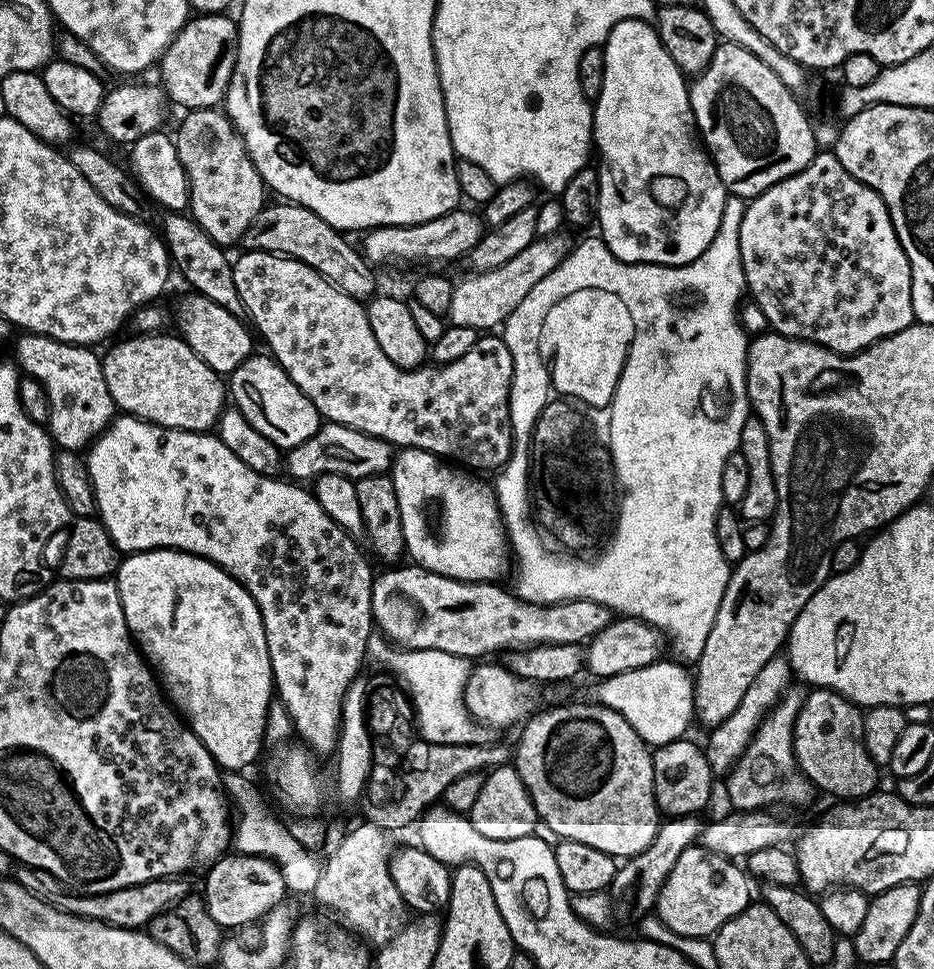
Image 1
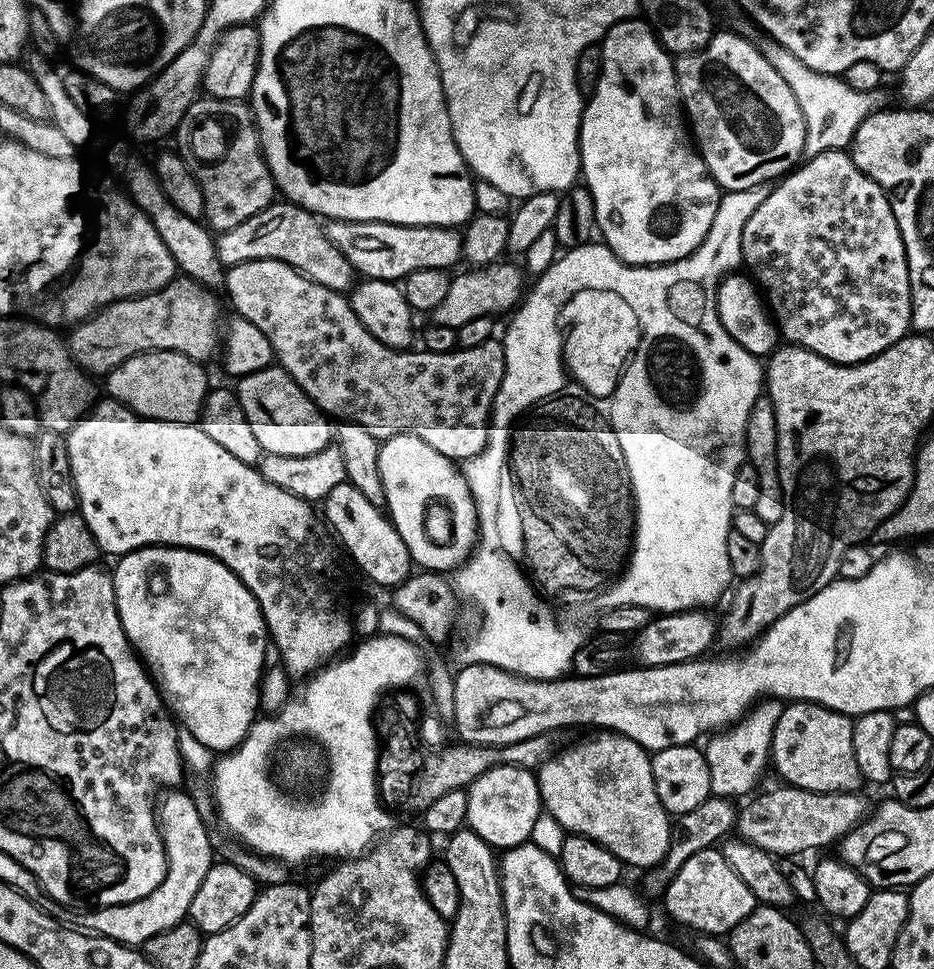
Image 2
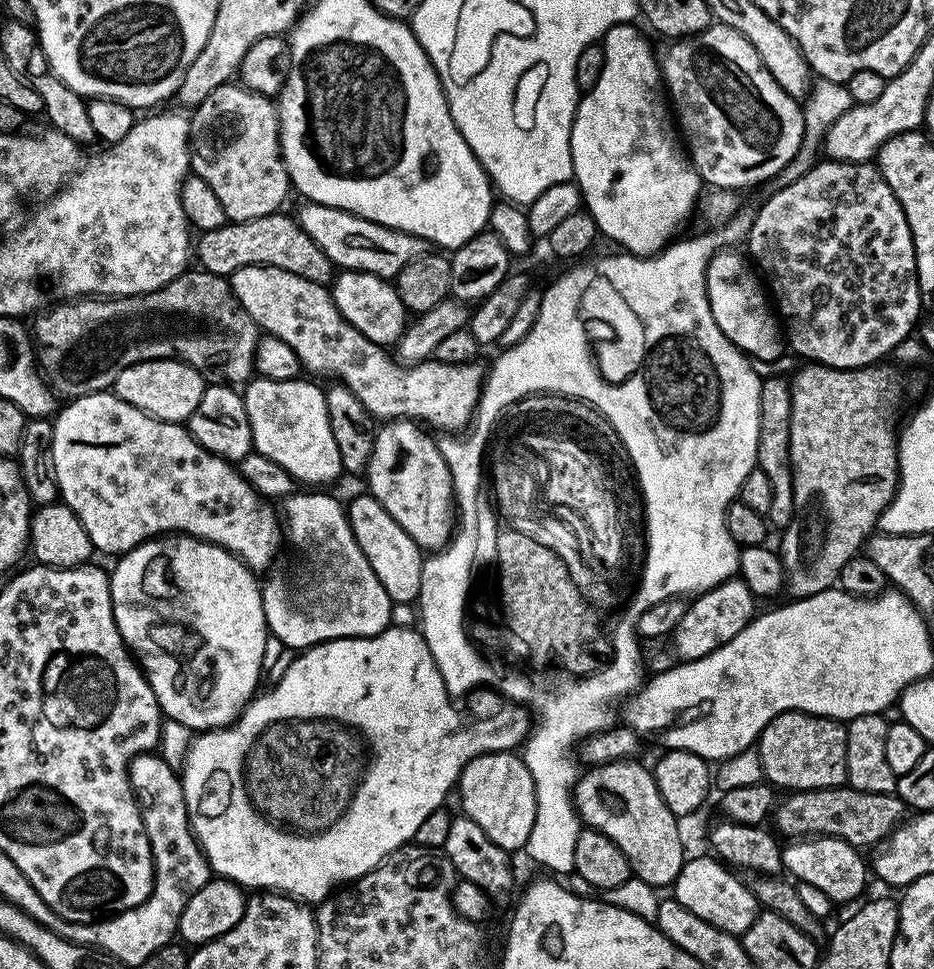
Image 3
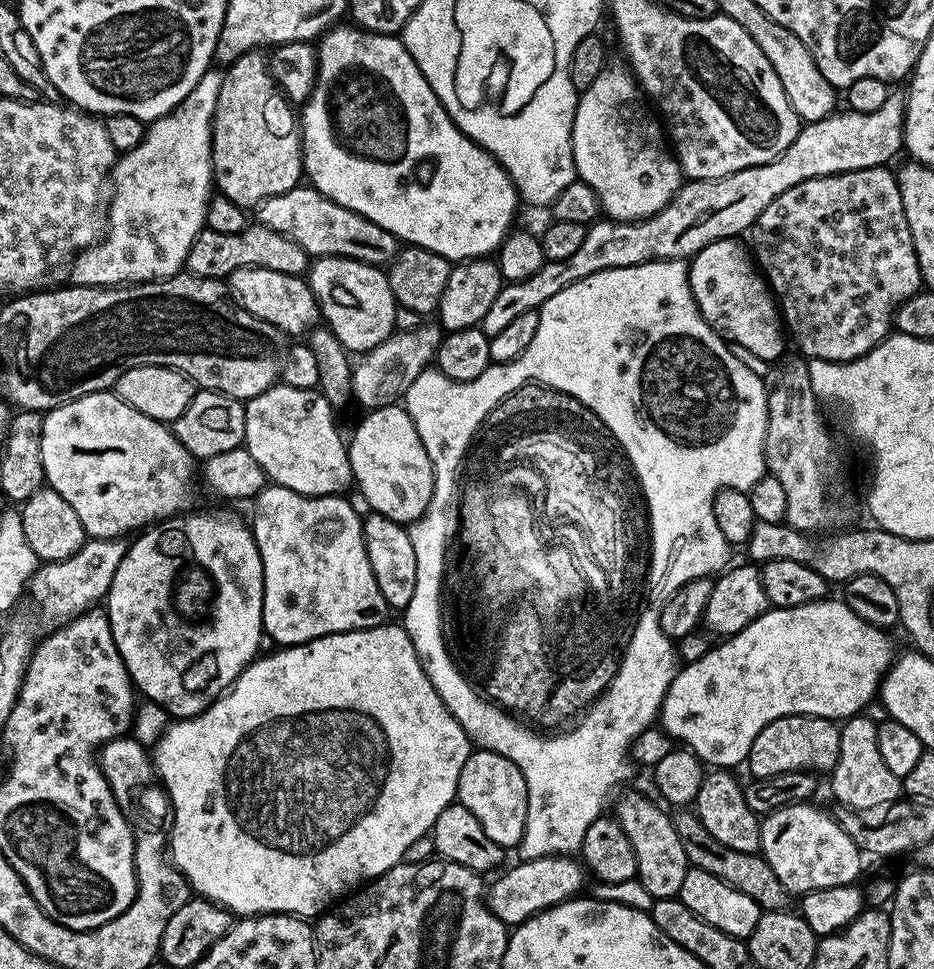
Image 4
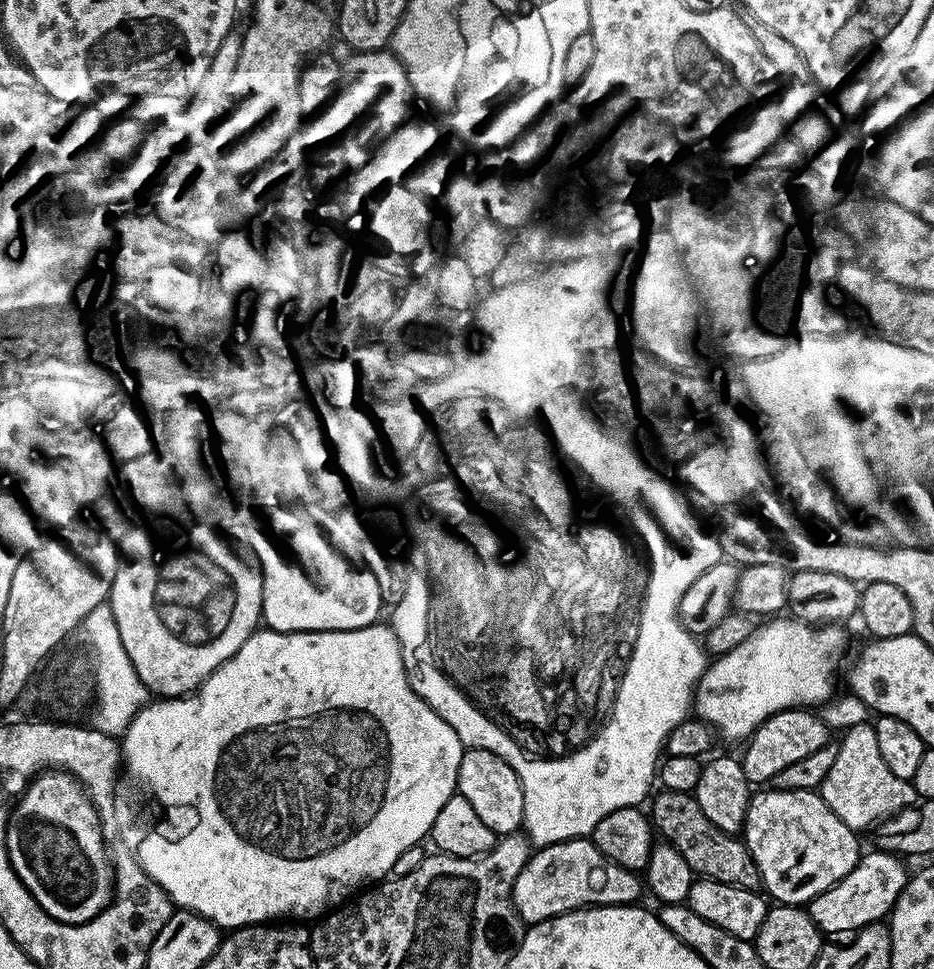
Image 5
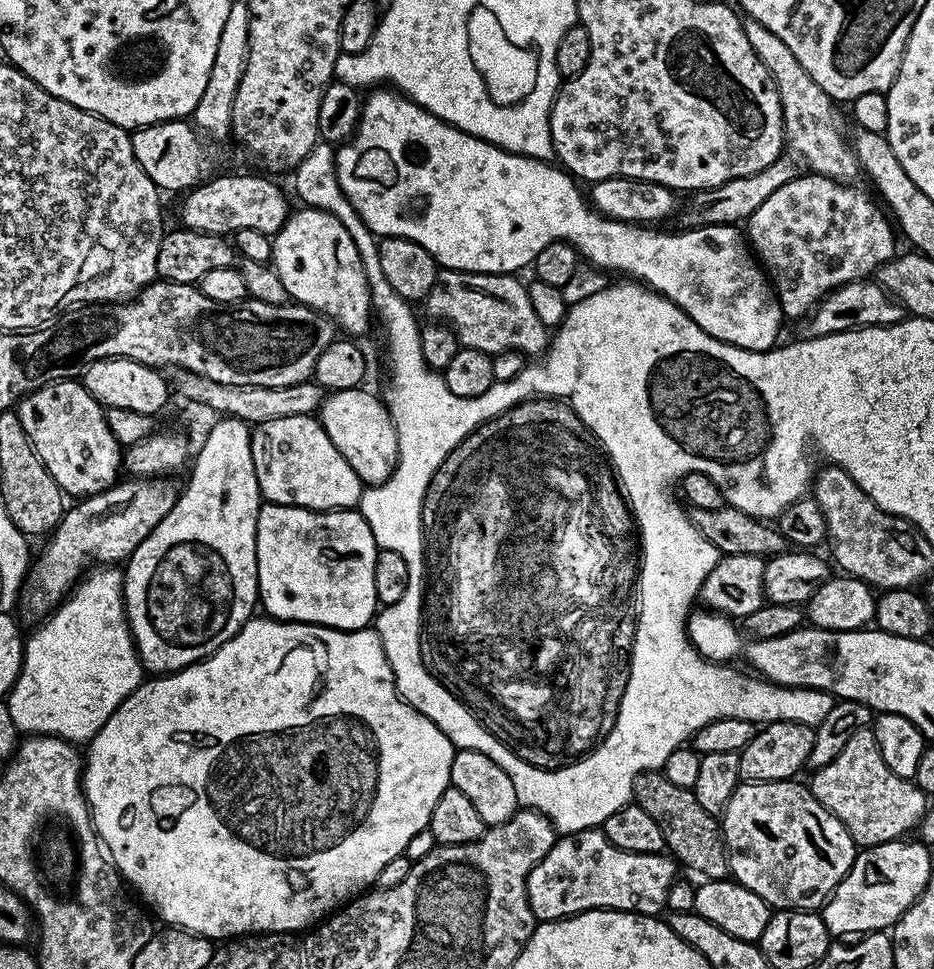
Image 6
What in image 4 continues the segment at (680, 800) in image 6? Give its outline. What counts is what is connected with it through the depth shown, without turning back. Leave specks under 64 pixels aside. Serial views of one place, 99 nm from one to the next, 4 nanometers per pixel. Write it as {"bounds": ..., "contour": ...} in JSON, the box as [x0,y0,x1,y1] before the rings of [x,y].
{"bounds":[674,810,780,910],"contour":[[[680,810],[675,813],[674,823],[678,830],[678,838],[682,838],[682,846],[688,855],[689,865],[693,868],[701,868],[718,878],[722,878],[734,890],[742,890],[742,894],[750,894],[754,902],[760,904],[761,909],[772,910],[777,907],[776,892],[780,888],[778,874],[770,870],[770,866],[760,854],[742,854],[738,850],[730,850],[710,838],[710,834],[700,821],[696,819],[696,813],[692,810]]]}

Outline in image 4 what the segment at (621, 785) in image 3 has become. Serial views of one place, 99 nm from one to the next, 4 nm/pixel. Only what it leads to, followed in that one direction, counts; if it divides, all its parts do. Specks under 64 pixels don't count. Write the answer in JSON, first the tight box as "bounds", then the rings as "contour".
{"bounds":[614,792,690,900],"contour":[[[628,792],[617,802],[614,818],[622,826],[626,838],[630,838],[638,884],[649,892],[652,900],[671,900],[679,897],[682,878],[686,878],[690,865],[673,817],[667,816],[663,812],[665,809],[659,803],[656,804],[651,804],[646,797],[636,792]]]}

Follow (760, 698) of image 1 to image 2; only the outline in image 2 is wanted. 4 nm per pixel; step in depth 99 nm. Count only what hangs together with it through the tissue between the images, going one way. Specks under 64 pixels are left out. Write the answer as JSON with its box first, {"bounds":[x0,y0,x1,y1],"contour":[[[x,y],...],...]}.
{"bounds":[702,697,785,798],"contour":[[[765,697],[757,701],[735,724],[707,739],[709,741],[702,751],[710,771],[712,795],[737,798],[746,793],[749,795],[754,790],[752,788],[757,784],[759,775],[769,767],[774,727],[785,707],[783,701]]]}

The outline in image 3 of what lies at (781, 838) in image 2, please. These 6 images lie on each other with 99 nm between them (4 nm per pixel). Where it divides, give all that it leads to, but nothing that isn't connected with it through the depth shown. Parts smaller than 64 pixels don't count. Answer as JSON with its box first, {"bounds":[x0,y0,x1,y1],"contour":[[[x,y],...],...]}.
{"bounds":[774,786,906,850],"contour":[[[841,786],[839,788],[819,788],[805,792],[792,792],[779,801],[774,813],[775,831],[781,837],[815,838],[818,836],[836,836],[857,850],[871,849],[885,840],[897,824],[905,819],[906,805],[899,796],[883,792],[863,792],[857,788]]]}

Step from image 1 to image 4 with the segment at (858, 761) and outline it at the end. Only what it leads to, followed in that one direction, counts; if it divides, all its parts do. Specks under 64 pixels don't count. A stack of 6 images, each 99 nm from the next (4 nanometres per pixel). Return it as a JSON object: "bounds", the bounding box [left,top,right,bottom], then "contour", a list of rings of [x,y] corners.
{"bounds":[746,716,840,778],"contour":[[[783,716],[770,722],[752,740],[746,768],[756,778],[816,770],[819,764],[827,765],[838,754],[839,749],[840,730],[833,721],[826,720],[823,716]]]}

